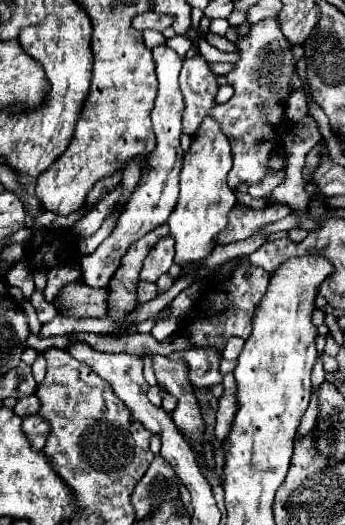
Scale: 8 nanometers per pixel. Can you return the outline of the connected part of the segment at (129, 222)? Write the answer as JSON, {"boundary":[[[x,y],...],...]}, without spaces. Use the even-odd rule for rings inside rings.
{"boundary":[[[161,44],[151,50],[153,60],[155,60],[155,72],[159,80],[159,92],[155,98],[155,108],[153,108],[153,130],[157,136],[157,146],[155,152],[147,158],[147,166],[141,172],[141,182],[137,184],[129,204],[121,212],[115,230],[111,232],[109,238],[103,240],[103,244],[89,256],[81,260],[81,278],[87,282],[91,288],[107,288],[111,276],[119,268],[119,262],[127,248],[143,238],[147,232],[153,228],[161,226],[167,222],[169,214],[173,212],[179,196],[179,172],[181,172],[181,160],[183,160],[183,150],[179,144],[181,136],[181,112],[183,112],[183,96],[179,90],[179,70],[183,60],[173,52],[169,46]]]}

